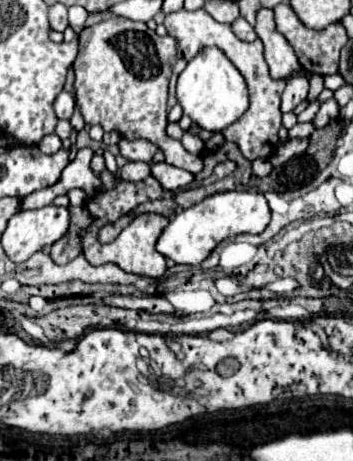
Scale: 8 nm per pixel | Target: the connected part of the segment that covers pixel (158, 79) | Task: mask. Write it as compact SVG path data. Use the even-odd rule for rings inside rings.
M111 16L109 20L103 20L95 26L87 26L79 32L79 54L73 62L75 70L75 102L81 110L83 120L93 126L101 124L105 132L119 132L125 140L139 140L145 138L149 142L155 142L165 154L167 164L189 170L191 174L197 174L203 170L203 158L197 154L187 152L179 140L171 140L165 134L167 126L167 86L171 78L173 64L177 60L175 40L171 36L157 36L155 30L149 30L143 22L133 22L121 16Z

